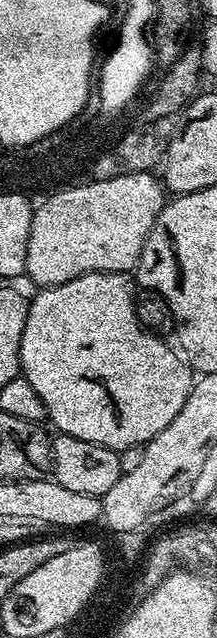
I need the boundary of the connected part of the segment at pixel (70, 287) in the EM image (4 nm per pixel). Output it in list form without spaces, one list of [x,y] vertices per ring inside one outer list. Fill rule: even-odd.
[[[90,272],[81,278],[73,278],[64,284],[52,288],[39,288],[36,296],[30,297],[25,318],[25,334],[21,334],[21,374],[37,390],[41,402],[47,407],[47,420],[59,427],[58,431],[66,436],[81,438],[85,442],[97,442],[97,446],[111,448],[114,452],[121,453],[126,448],[138,448],[147,444],[154,436],[161,434],[173,418],[177,418],[177,410],[185,406],[185,398],[189,398],[189,390],[193,383],[193,369],[186,359],[174,347],[170,348],[163,340],[158,340],[151,332],[143,329],[139,316],[135,313],[136,285],[132,277],[126,272]]]

